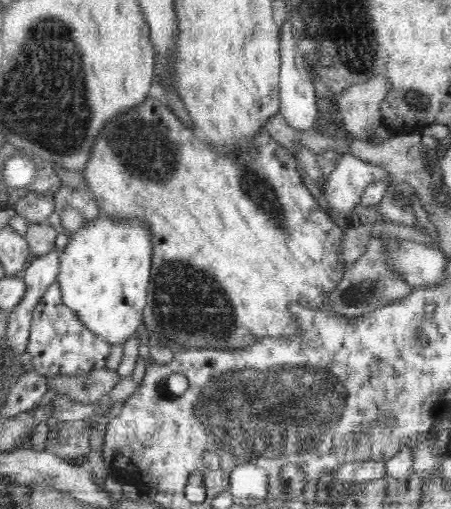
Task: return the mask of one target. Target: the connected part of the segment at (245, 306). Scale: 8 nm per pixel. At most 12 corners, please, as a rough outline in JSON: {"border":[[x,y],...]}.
{"border":[[149,95],[98,132],[171,349],[301,333],[343,232],[265,131],[220,152]]}

